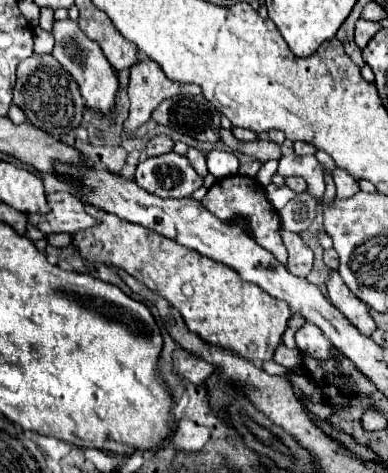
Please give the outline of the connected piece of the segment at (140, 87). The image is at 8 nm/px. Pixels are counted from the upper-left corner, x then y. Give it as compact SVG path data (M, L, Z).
M143 59L131 67L131 81L129 81L129 99L131 99L131 113L125 121L125 129L133 133L139 125L151 119L151 113L157 105L173 95L191 93L197 95L201 89L197 85L177 83L165 77L161 67L151 61Z

